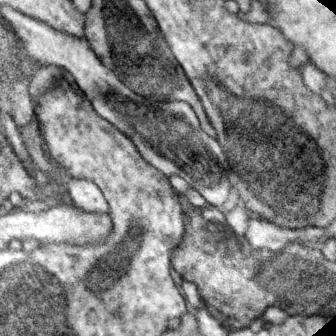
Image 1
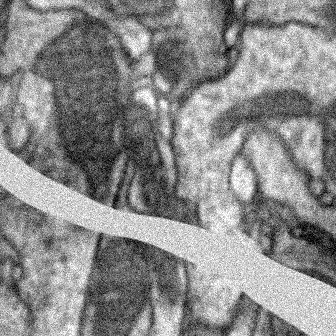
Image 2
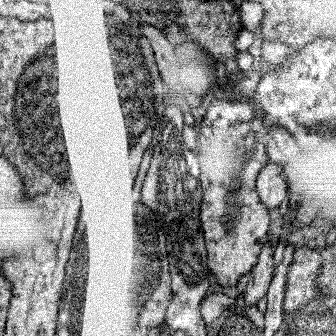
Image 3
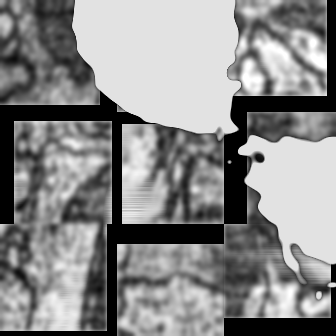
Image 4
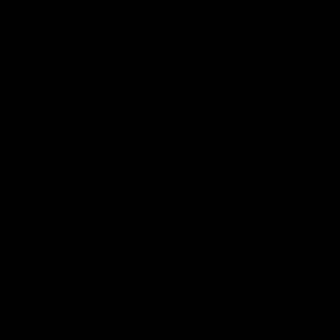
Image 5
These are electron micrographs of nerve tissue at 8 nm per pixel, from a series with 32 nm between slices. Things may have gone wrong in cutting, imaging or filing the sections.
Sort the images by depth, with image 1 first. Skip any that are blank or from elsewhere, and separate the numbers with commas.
1, 2, 4, 3

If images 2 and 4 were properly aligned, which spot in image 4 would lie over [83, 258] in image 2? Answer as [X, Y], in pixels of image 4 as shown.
[86, 244]

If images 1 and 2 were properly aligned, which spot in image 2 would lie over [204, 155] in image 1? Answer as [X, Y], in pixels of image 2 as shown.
[128, 134]

